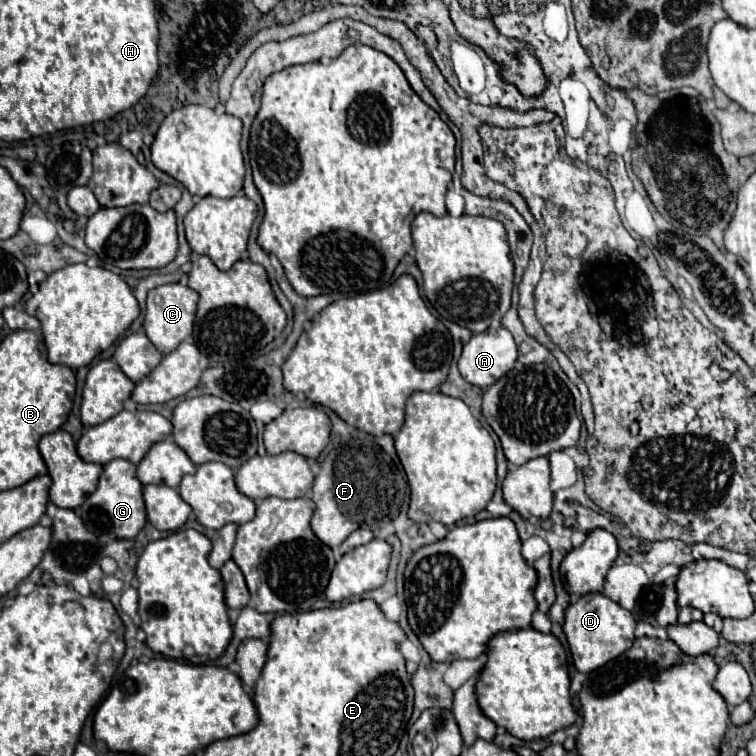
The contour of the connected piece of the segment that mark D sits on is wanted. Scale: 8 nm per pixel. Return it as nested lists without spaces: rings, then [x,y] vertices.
[[[589,593],[589,595],[583,595],[577,603],[567,607],[563,631],[567,635],[575,667],[583,673],[589,673],[603,667],[611,659],[619,657],[633,645],[635,617],[631,615],[631,611],[619,607],[603,593]]]

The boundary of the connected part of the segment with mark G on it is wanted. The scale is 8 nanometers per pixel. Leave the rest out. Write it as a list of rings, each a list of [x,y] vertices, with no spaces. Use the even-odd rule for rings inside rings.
[[[113,459],[103,467],[103,475],[99,477],[97,491],[87,497],[87,501],[77,507],[79,517],[95,535],[115,533],[117,539],[133,539],[147,523],[145,503],[143,503],[143,485],[137,479],[137,465],[127,459]]]

